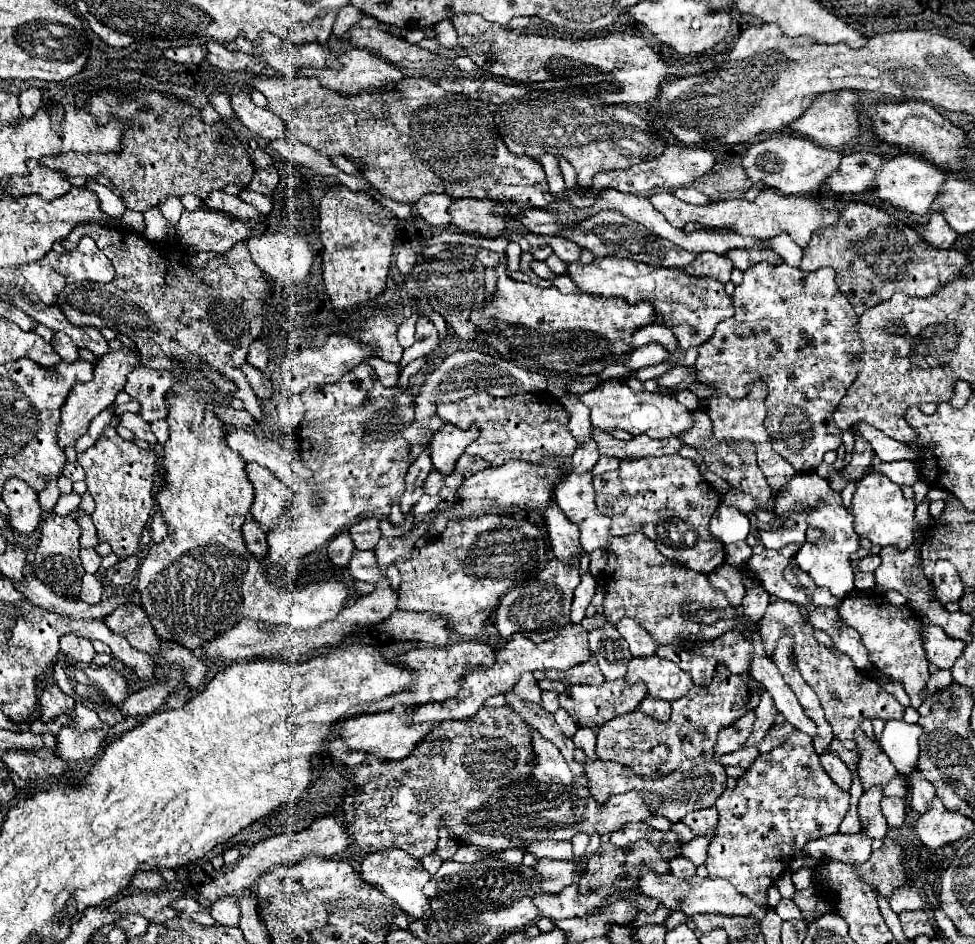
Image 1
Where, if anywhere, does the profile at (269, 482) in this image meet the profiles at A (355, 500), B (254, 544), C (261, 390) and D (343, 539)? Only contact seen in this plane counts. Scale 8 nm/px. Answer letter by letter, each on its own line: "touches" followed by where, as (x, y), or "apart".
A: touches (287, 502)
B: touches (261, 527)
C: apart
D: apart

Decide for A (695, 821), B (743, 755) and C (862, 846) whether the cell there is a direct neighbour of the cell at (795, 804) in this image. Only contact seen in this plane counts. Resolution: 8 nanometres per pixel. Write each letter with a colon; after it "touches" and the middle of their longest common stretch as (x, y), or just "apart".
A: touches (718, 816)
B: touches (753, 762)
C: touches (818, 838)

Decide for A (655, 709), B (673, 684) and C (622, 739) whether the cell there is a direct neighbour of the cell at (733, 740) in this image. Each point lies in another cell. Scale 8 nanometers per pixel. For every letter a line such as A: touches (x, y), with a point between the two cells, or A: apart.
A: apart
B: apart
C: touches (725, 729)

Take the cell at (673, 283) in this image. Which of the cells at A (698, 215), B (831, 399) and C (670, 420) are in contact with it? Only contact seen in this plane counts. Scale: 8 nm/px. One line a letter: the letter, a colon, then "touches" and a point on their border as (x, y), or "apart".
A: apart
B: touches (720, 322)
C: apart

